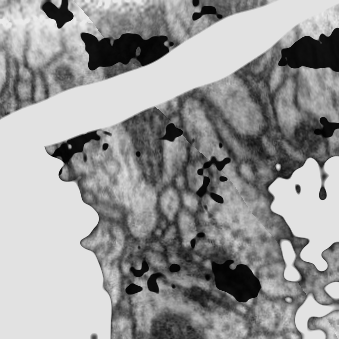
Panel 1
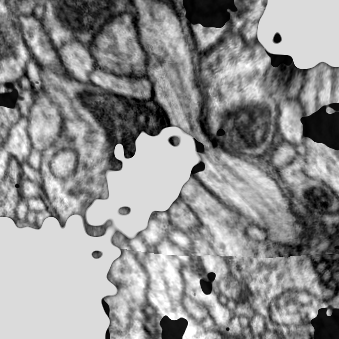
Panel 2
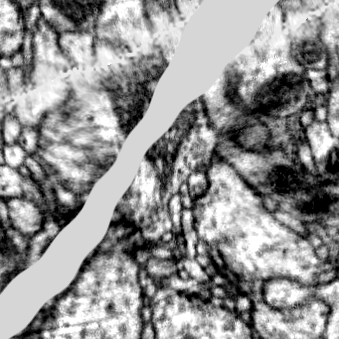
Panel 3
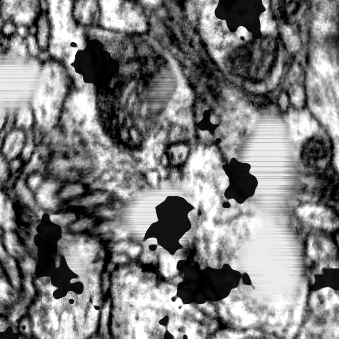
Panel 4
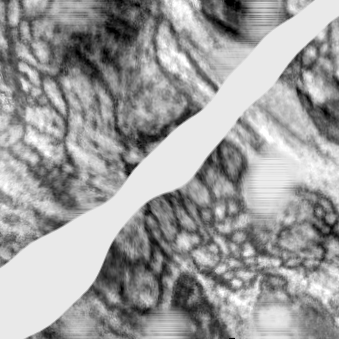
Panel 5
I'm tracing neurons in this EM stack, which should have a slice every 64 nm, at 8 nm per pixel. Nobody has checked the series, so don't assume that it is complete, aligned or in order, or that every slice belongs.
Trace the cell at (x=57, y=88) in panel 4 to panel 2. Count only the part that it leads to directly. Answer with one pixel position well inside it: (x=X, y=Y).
(x=45, y=126)

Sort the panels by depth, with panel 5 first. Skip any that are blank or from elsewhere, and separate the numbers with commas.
5, 2, 1, 3, 4

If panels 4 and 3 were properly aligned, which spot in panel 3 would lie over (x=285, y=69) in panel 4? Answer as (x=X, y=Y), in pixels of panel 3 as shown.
(x=310, y=99)

